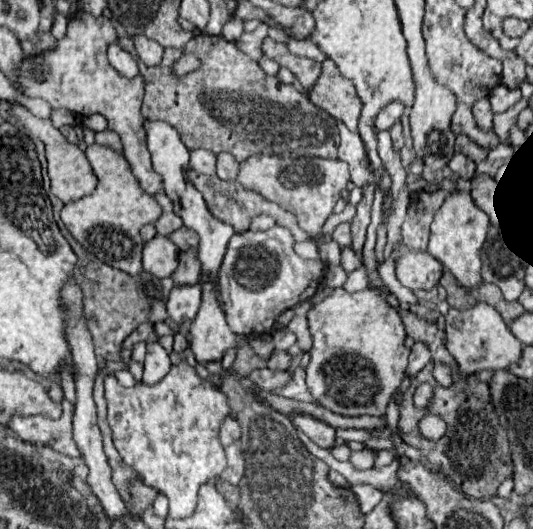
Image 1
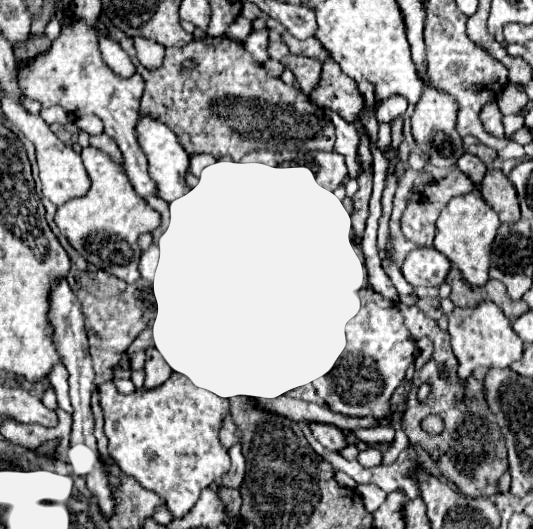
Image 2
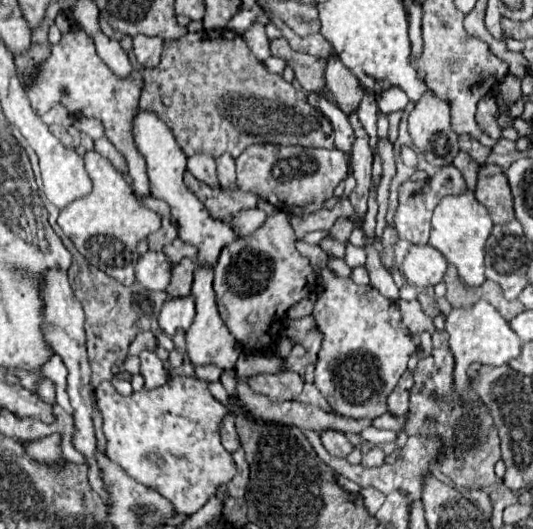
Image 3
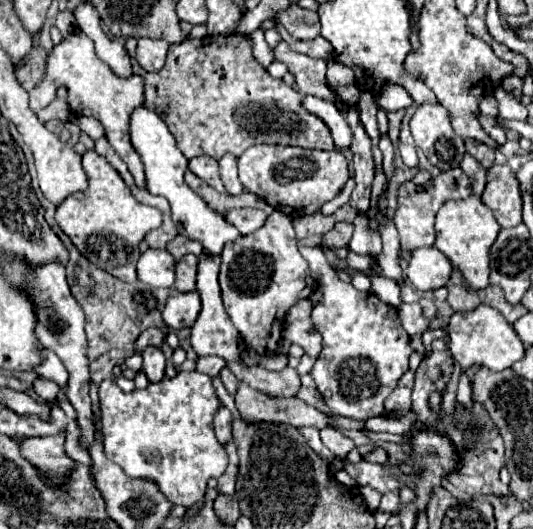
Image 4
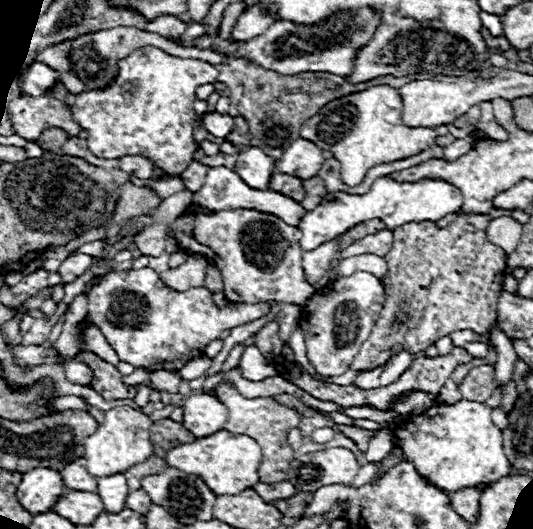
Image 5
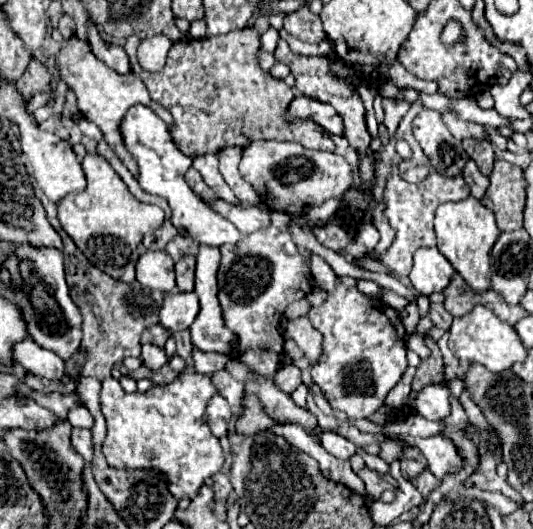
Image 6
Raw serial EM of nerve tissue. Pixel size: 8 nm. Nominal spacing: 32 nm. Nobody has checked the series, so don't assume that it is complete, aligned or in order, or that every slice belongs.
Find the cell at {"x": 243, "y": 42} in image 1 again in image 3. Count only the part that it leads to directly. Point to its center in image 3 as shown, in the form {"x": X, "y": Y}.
{"x": 258, "y": 43}

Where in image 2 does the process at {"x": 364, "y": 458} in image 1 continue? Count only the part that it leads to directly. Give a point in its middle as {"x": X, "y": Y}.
{"x": 371, "y": 458}

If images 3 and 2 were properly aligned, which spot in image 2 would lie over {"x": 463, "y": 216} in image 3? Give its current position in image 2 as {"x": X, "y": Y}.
{"x": 470, "y": 218}

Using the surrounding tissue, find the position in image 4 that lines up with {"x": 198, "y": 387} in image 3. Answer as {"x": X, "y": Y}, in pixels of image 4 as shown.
{"x": 200, "y": 381}

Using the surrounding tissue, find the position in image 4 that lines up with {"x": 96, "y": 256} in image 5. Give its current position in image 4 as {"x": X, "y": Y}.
{"x": 319, "y": 427}

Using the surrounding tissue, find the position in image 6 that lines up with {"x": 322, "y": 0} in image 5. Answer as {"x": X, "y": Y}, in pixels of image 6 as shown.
{"x": 0, "y": 307}

